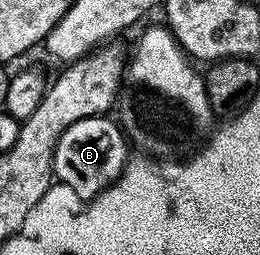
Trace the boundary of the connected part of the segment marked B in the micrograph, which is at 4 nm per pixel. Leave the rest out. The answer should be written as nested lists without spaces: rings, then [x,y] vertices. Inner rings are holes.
[[[110,116],[77,119],[57,139],[53,155],[53,177],[58,184],[73,187],[82,201],[90,201],[105,192],[121,175],[129,160],[129,142],[120,126]]]

